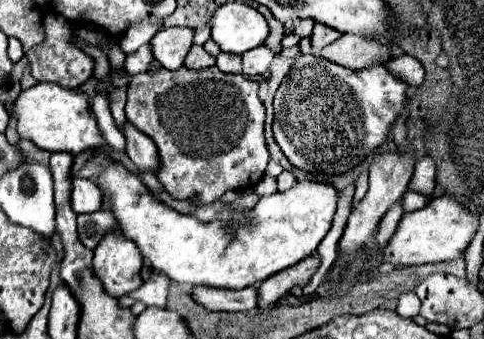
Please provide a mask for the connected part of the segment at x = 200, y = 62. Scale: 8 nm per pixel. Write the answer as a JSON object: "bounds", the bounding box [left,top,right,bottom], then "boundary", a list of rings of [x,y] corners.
{"bounds":[185,46,215,70],"boundary":[[[191,46],[187,58],[185,58],[185,68],[189,70],[203,70],[203,68],[209,68],[209,66],[215,66],[215,58],[209,56],[203,46]]]}

